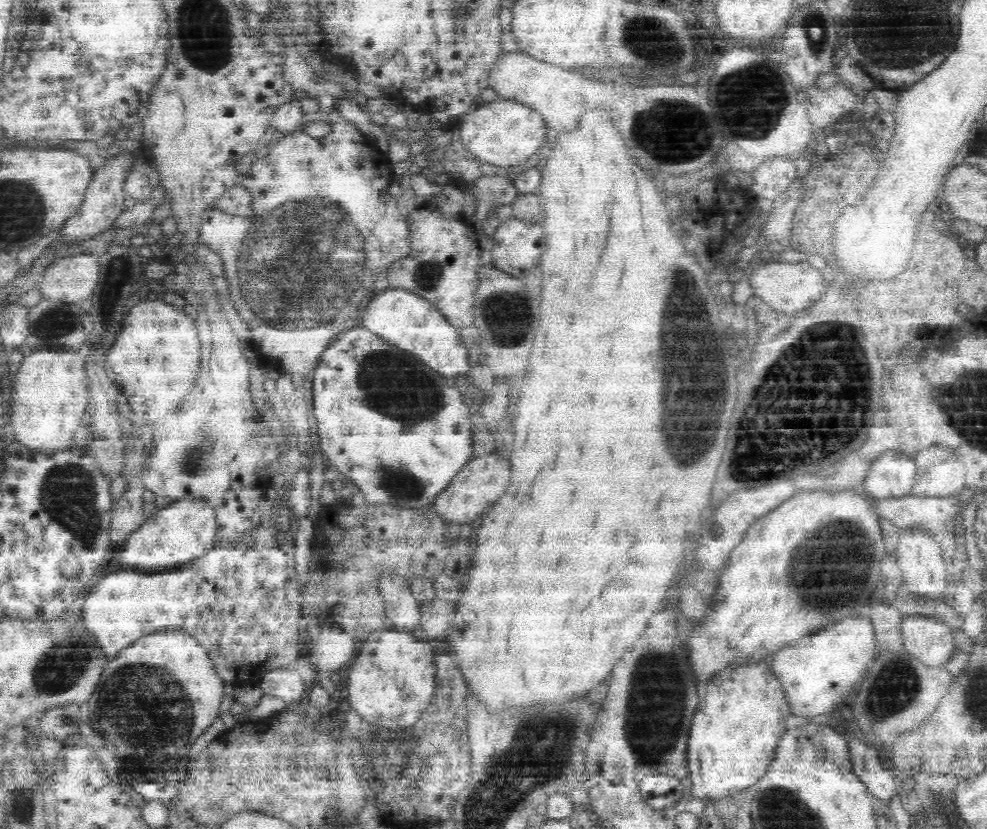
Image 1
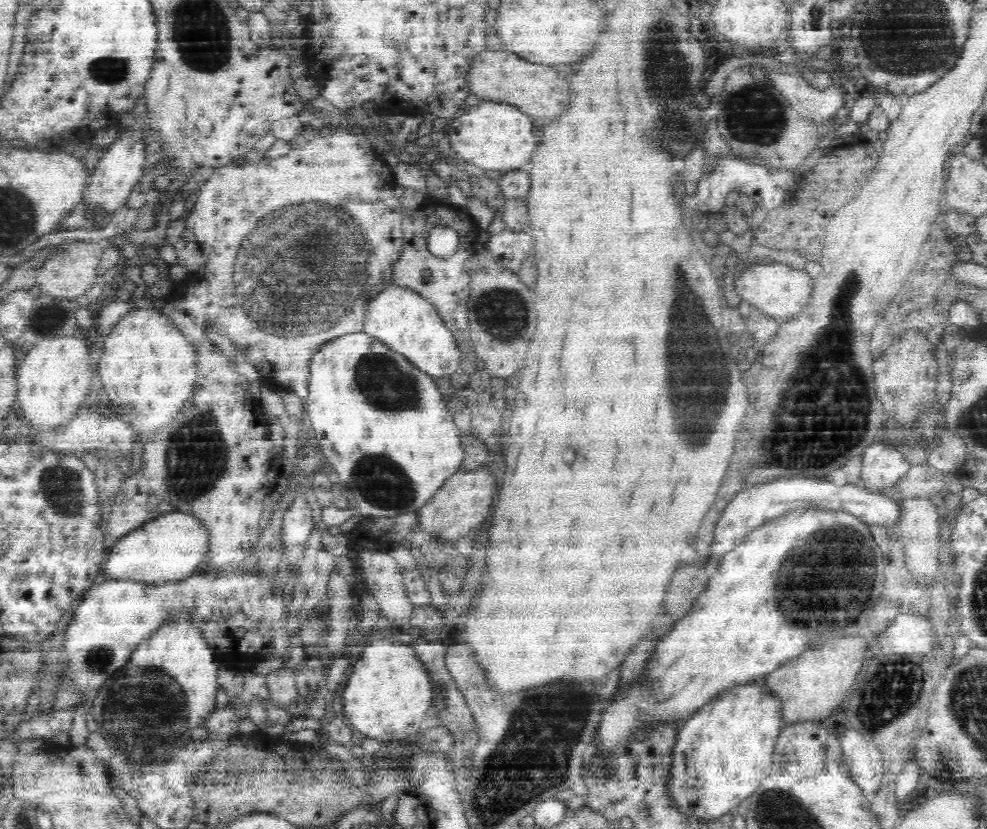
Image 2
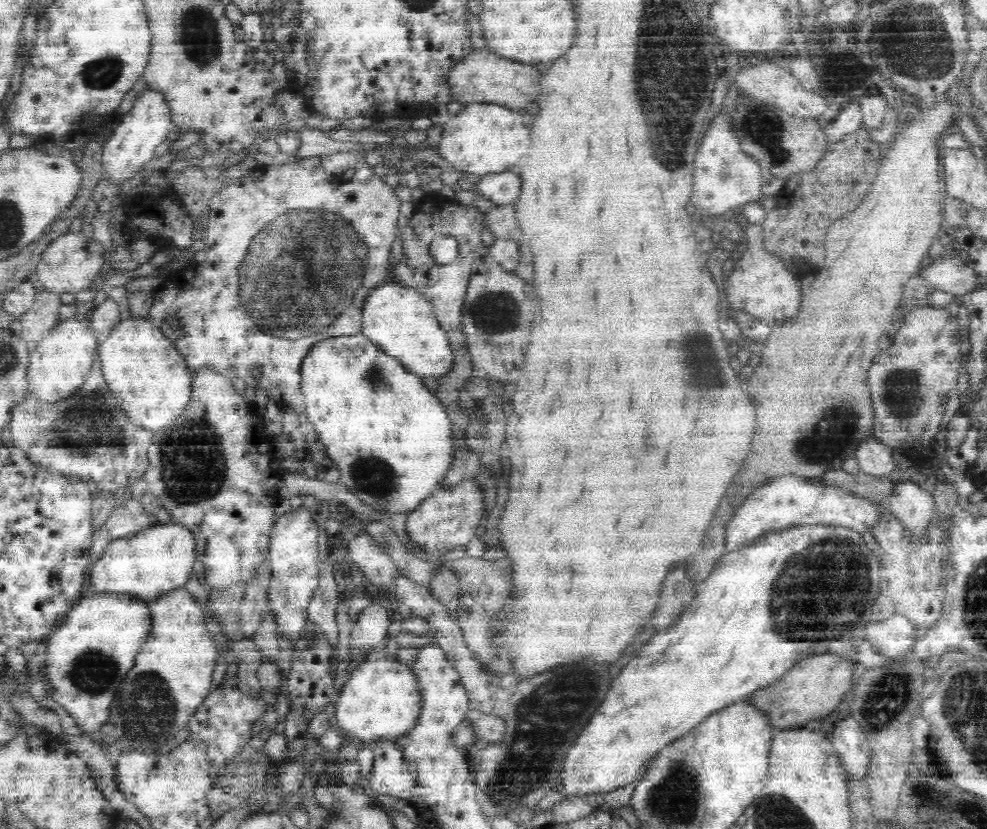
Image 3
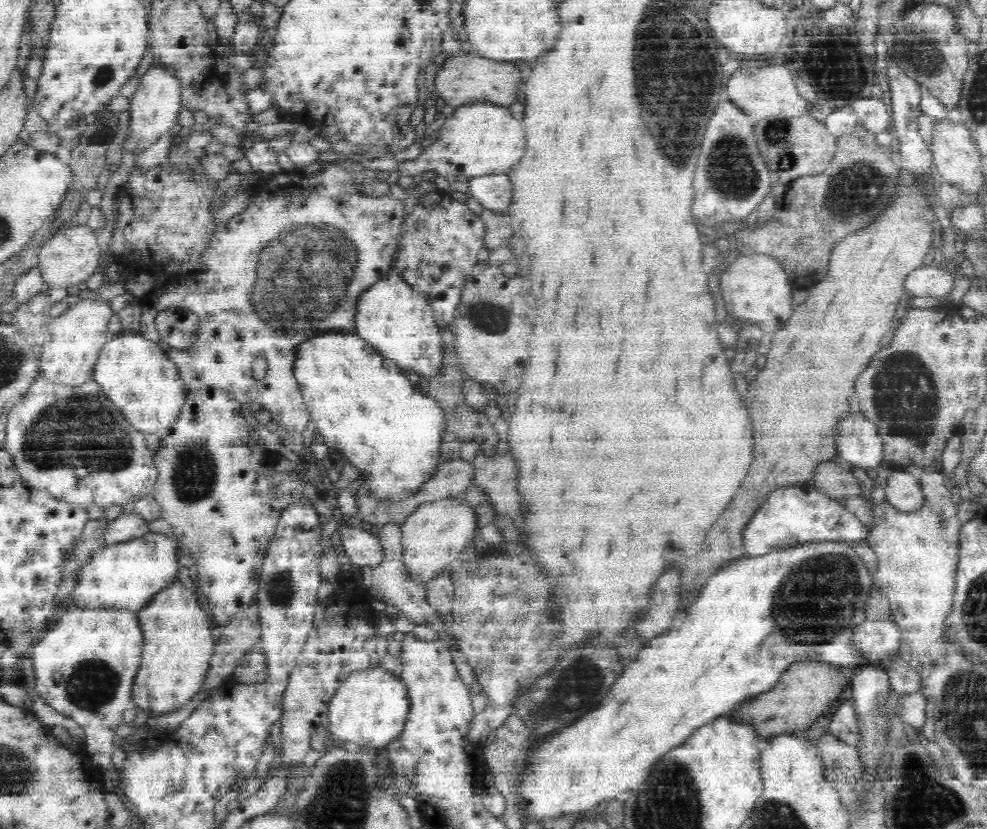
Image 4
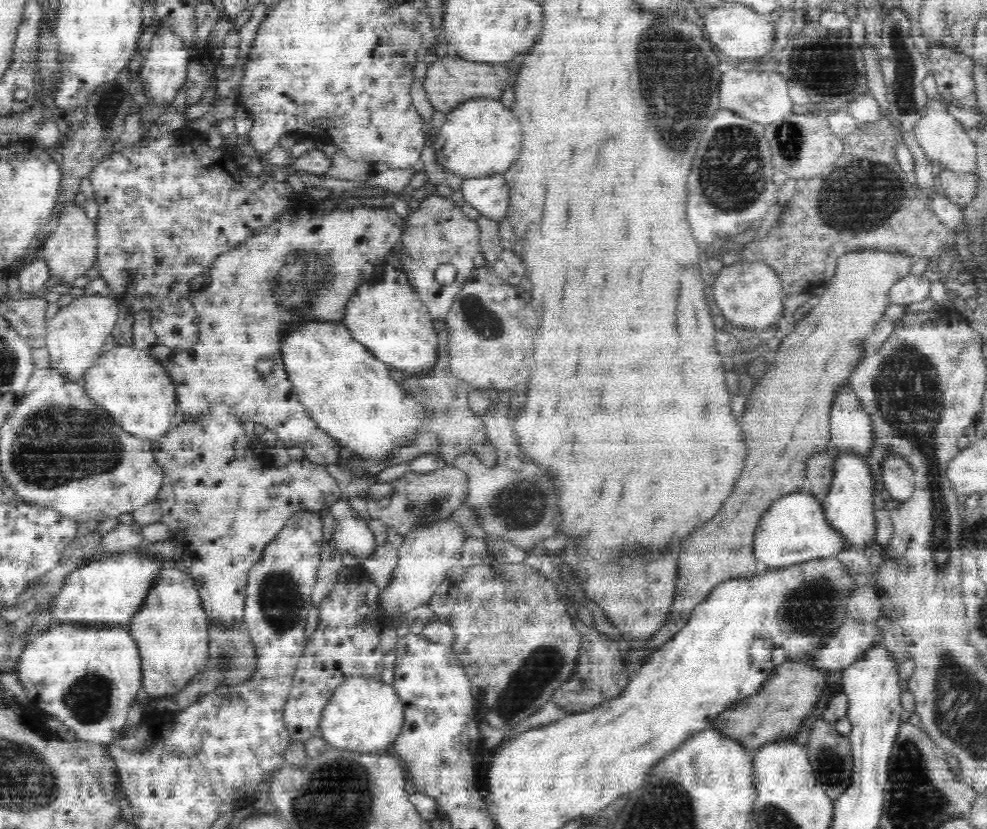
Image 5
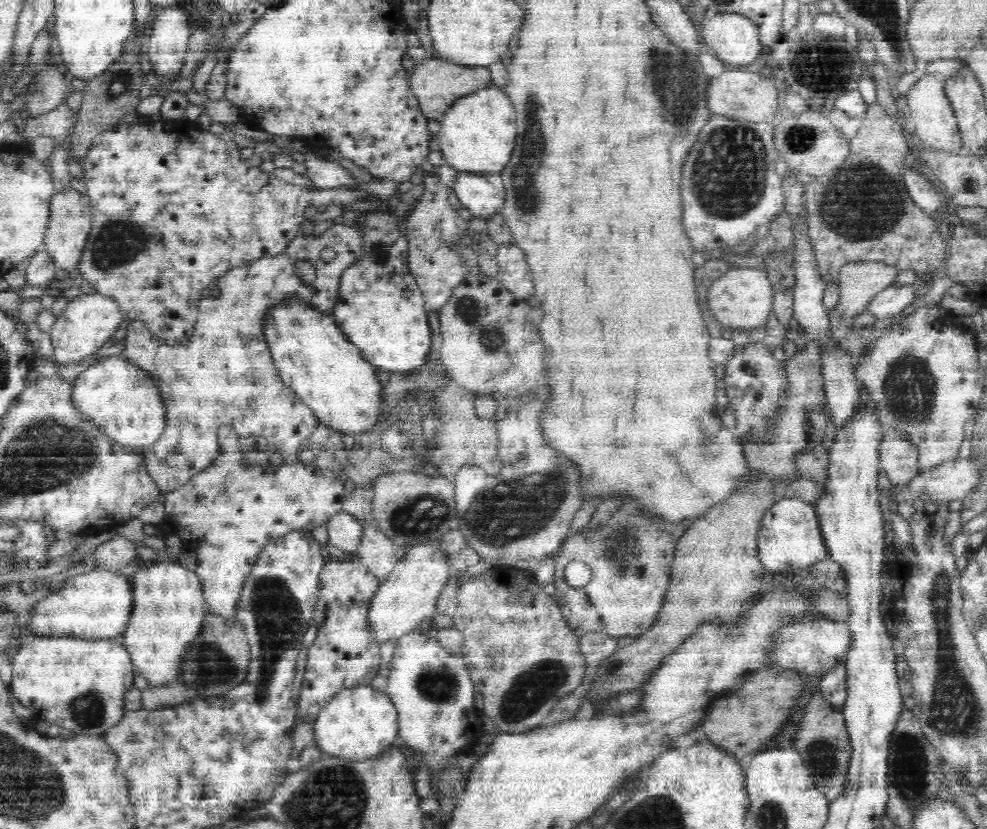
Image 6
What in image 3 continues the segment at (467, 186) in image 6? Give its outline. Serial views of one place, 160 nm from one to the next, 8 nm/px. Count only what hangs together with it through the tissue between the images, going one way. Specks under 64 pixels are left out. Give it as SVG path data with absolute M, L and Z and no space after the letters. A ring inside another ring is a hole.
M514 170L484 175L477 186L479 194L486 195L496 205L513 203L518 200L522 178Z

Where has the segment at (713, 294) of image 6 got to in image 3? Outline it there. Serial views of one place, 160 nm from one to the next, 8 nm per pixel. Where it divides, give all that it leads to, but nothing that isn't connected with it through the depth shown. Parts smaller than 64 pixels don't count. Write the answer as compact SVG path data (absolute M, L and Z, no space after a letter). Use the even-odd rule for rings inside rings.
M750 224L745 230L748 249L736 261L733 272L724 282L727 301L738 310L752 314L760 321L770 322L770 326L780 326L788 322L802 302L800 280L786 268L786 264L768 254L763 244L763 228L760 224Z

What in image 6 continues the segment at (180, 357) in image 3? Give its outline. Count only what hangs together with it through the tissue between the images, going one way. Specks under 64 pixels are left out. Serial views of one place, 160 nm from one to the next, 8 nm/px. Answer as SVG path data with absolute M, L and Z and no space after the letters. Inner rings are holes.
M110 354L88 366L73 381L73 401L100 428L133 450L148 451L167 427L167 401L154 377L122 354Z

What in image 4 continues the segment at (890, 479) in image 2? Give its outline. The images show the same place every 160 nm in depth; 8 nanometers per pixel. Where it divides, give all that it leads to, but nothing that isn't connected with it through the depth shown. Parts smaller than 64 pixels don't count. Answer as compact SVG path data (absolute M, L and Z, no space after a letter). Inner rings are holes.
M858 411L844 417L844 420L842 420L836 429L839 457L849 461L854 468L878 468L885 462L883 441L876 425L866 420Z

